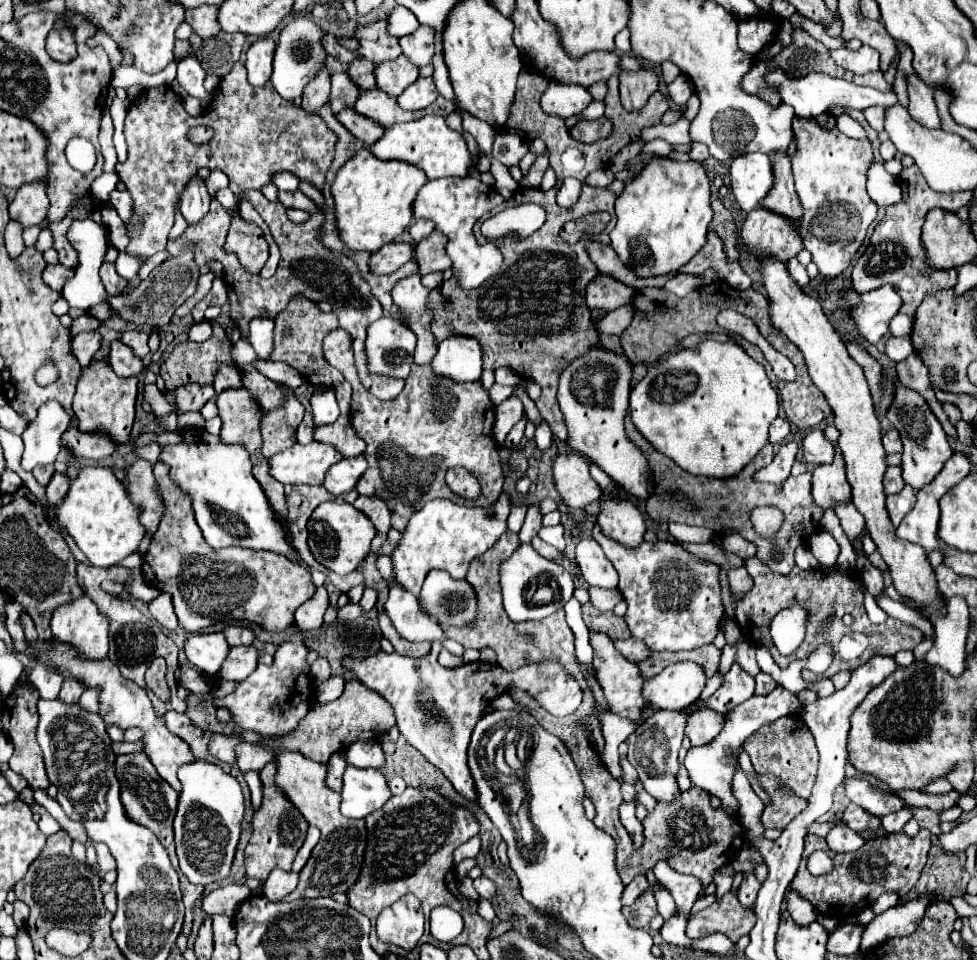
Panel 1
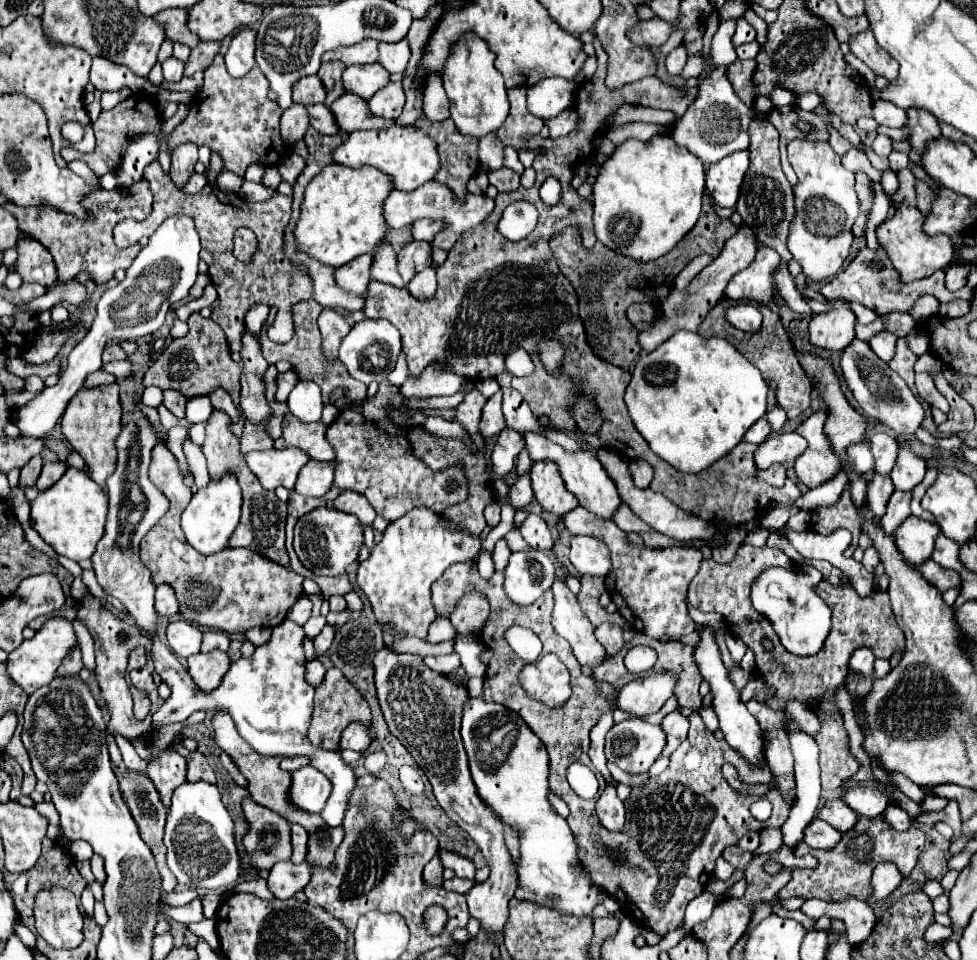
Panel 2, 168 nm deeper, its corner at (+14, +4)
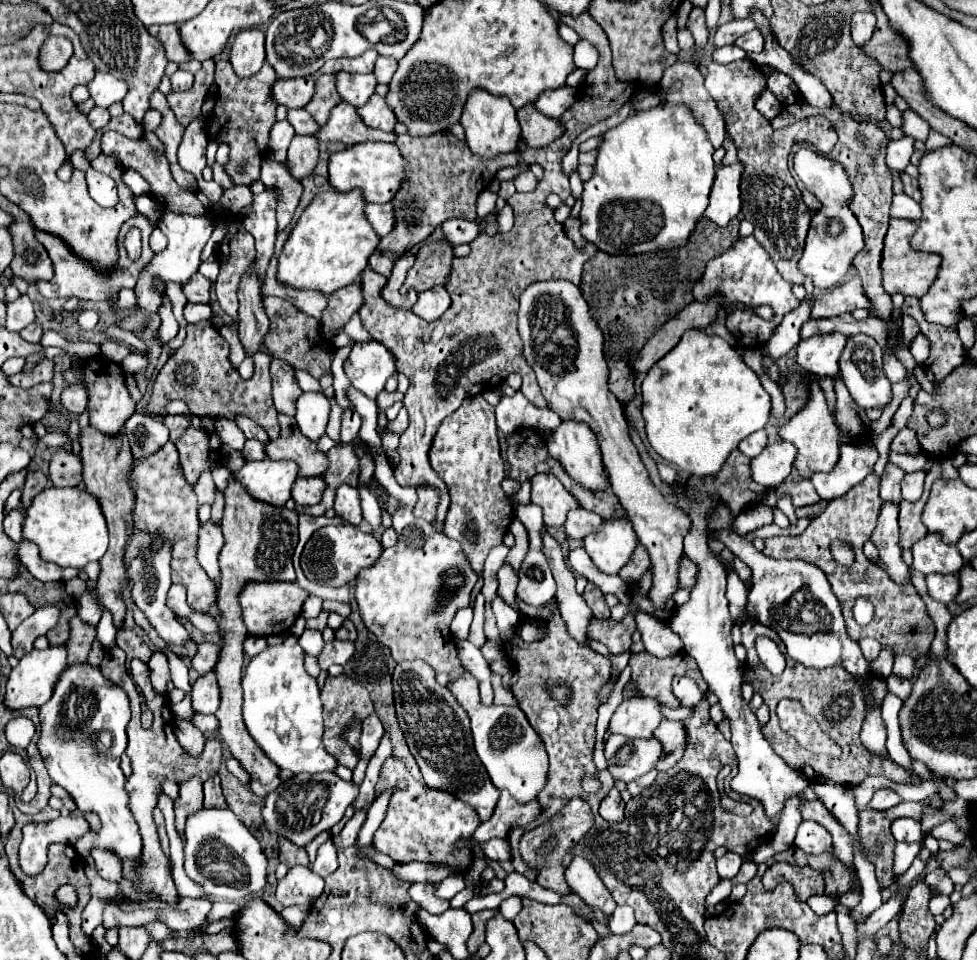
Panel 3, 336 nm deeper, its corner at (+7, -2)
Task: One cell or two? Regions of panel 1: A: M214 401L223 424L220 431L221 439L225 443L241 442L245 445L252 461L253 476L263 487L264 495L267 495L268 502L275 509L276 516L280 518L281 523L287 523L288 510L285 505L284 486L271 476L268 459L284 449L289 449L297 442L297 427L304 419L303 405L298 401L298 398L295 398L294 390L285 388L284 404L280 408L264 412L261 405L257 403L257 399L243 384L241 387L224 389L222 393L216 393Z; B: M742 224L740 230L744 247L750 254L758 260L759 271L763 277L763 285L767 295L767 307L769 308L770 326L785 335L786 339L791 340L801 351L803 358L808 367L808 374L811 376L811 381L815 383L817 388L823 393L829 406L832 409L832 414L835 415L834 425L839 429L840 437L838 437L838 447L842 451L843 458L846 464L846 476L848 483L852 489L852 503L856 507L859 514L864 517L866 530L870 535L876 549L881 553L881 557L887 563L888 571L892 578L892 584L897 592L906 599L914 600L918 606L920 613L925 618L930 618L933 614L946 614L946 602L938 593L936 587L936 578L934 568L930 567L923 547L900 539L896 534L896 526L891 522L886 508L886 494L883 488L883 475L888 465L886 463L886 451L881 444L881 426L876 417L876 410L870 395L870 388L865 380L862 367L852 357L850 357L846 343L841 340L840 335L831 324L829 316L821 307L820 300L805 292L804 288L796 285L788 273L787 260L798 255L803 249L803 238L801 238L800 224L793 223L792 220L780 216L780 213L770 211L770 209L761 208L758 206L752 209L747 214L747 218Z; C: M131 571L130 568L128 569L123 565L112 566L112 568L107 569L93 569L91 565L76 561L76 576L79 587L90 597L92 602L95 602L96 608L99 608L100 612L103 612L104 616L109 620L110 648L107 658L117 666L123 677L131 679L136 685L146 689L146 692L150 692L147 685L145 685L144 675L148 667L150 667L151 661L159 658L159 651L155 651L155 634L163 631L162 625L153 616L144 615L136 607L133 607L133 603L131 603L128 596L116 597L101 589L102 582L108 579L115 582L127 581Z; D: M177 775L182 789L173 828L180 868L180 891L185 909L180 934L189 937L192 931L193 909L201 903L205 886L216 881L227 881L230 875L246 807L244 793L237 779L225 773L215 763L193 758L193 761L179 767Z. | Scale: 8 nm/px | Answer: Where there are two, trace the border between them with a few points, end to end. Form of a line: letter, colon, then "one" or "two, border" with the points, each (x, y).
A: two, border (264, 412), (259, 422), (261, 434), (260, 450), (267, 459)
B: two, border (757, 259), (760, 256), (773, 255), (785, 262)
C: one
D: two, border (179, 870), (190, 882), (204, 886)

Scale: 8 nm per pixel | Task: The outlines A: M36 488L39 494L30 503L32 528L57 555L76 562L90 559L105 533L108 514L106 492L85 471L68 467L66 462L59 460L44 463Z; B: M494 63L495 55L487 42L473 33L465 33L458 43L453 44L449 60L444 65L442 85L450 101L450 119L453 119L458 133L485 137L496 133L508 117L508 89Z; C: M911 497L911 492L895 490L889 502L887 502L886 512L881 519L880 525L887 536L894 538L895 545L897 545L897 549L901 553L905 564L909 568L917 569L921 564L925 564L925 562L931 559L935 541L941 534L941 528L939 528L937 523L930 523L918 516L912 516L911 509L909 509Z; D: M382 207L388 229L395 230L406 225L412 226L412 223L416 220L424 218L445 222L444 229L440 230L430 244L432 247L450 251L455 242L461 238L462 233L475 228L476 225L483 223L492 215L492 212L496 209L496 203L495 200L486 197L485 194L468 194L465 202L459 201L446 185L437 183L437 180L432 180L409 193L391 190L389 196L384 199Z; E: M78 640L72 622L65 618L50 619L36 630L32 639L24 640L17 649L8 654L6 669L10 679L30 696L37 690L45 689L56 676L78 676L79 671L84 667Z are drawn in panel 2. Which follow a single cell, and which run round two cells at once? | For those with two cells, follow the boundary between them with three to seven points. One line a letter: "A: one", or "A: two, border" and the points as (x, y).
A: two, border (68, 467), (53, 484), (39, 491)
B: one
C: two, border (911, 516), (896, 529), (893, 534), (894, 537)
D: one
E: two, border (77, 646), (73, 646), (63, 657), (56, 670), (56, 675)

